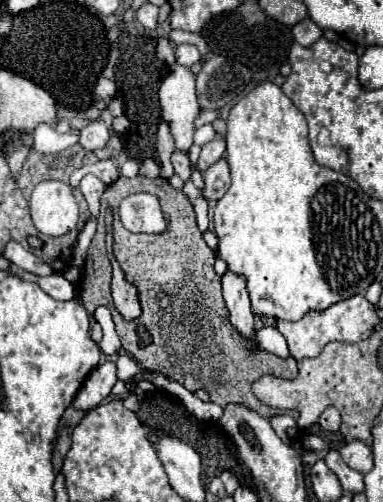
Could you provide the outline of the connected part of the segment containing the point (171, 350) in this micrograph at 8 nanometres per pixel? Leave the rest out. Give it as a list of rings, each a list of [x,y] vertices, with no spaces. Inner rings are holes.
[[[119,176],[113,184],[109,184],[101,196],[101,206],[111,208],[115,214],[113,222],[113,238],[115,238],[115,257],[125,273],[126,278],[135,278],[135,286],[141,296],[143,316],[137,320],[125,320],[113,306],[111,300],[111,274],[99,270],[99,262],[103,258],[93,256],[93,260],[85,260],[83,278],[79,282],[79,298],[87,312],[95,312],[97,306],[107,306],[113,314],[117,336],[121,338],[123,348],[147,370],[159,370],[169,378],[181,382],[187,390],[197,392],[205,390],[215,404],[221,408],[229,402],[243,404],[261,416],[269,418],[275,414],[283,414],[279,408],[265,406],[255,398],[251,392],[251,384],[265,376],[273,374],[279,378],[293,378],[297,376],[295,360],[279,358],[263,348],[251,348],[249,340],[243,340],[235,326],[229,322],[229,312],[221,296],[221,276],[215,272],[215,252],[205,244],[197,222],[195,212],[189,198],[183,190],[175,190],[169,180],[165,178],[123,178]],[[149,192],[159,198],[165,216],[169,218],[169,228],[175,232],[177,226],[177,240],[159,240],[152,238],[152,234],[133,234],[123,228],[117,216],[119,204],[125,196]],[[137,326],[145,326],[151,334],[153,342],[147,348],[139,348]]]

